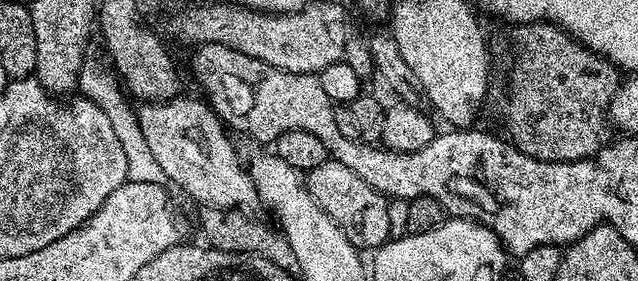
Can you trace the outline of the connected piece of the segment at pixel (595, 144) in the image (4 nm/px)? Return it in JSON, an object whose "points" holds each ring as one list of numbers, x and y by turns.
{"points":[[525,24,516,32,519,33,515,36,515,61,511,64,511,77,507,80,506,135,510,143,538,160,568,164,571,160,589,160,598,156,609,140,607,111,621,83,620,69,575,41,556,24]]}

